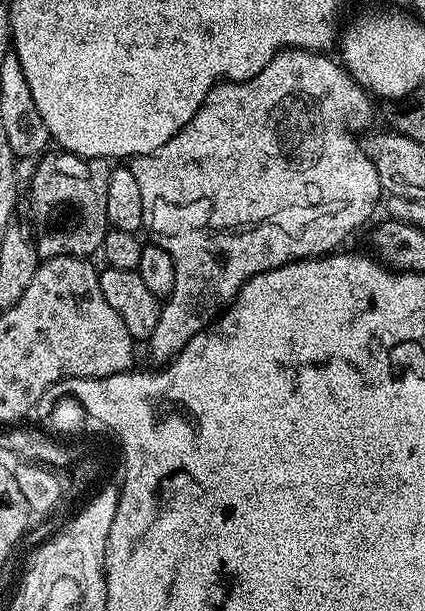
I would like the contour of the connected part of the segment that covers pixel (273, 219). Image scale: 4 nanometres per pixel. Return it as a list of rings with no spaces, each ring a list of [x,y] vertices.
[[[286,50],[273,56],[270,64],[245,82],[221,81],[213,86],[206,100],[194,112],[194,116],[166,144],[149,154],[138,154],[131,159],[130,169],[134,172],[134,180],[142,196],[143,229],[152,233],[151,241],[166,252],[170,252],[170,260],[174,260],[174,288],[160,307],[158,328],[154,328],[150,339],[152,354],[167,364],[180,353],[182,348],[196,334],[202,333],[212,325],[214,319],[225,308],[232,305],[236,294],[251,278],[267,270],[285,266],[288,262],[299,262],[305,258],[327,256],[337,249],[336,246],[347,234],[352,234],[372,214],[376,201],[382,198],[380,180],[376,171],[373,155],[360,147],[360,142],[348,131],[348,126],[364,126],[371,116],[373,99],[364,87],[357,84],[339,61],[331,62],[324,52],[310,50]]]

